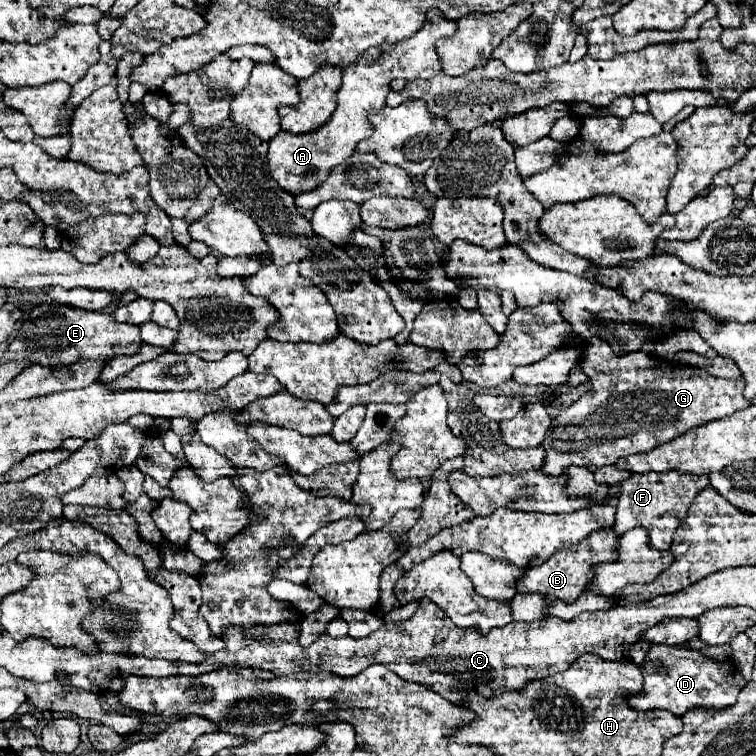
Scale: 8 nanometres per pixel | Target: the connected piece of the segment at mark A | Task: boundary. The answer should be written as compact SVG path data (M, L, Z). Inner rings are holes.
M431 13L431 17L427 17L427 25L423 25L423 29L419 29L419 33L415 33L411 39L399 43L383 43L379 47L367 49L351 67L347 67L347 71L343 71L343 85L339 89L337 109L327 125L305 135L279 131L269 141L267 167L271 177L293 197L319 187L329 177L331 169L339 165L339 161L351 157L355 145L373 133L367 115L377 113L381 107L385 107L385 97L391 91L389 83L393 79L431 79L443 71L443 65L435 51L435 43L439 37L453 37L455 29L457 21L443 21L439 13Z

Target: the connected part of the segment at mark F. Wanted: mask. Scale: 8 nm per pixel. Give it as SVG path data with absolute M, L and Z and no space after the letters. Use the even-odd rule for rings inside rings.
M670 471L665 475L643 475L643 473L633 473L627 481L621 483L621 493L619 493L619 503L617 503L617 519L615 519L615 533L621 537L633 527L645 527L649 535L649 545L653 549L669 549L675 529L687 517L687 509L693 501L693 497L709 485L707 475L691 475L691 473L680 473Z

